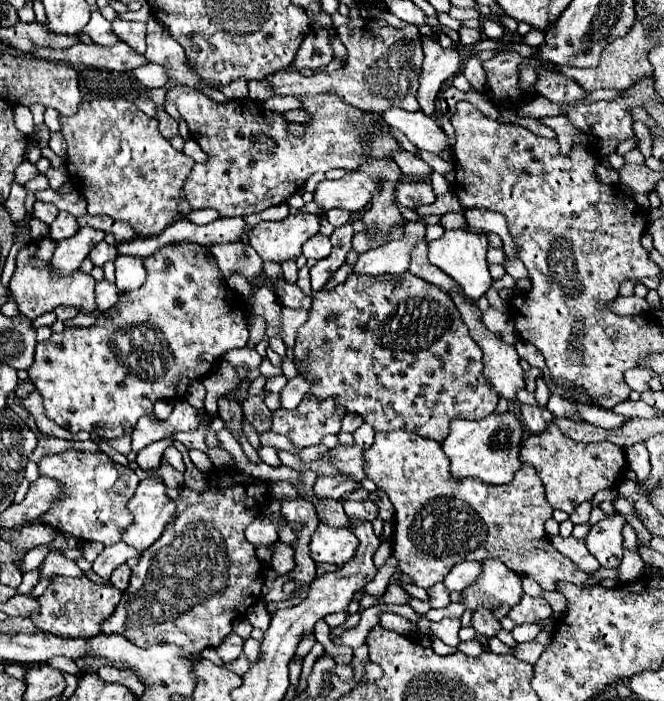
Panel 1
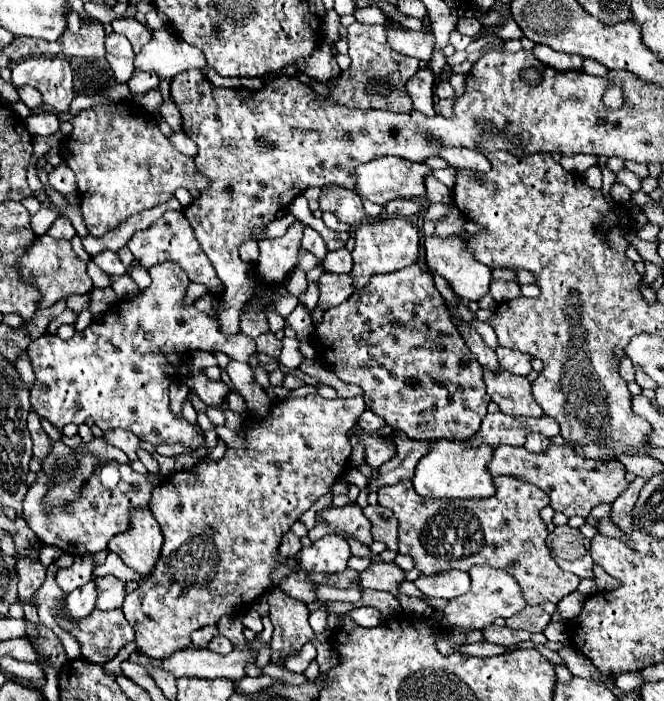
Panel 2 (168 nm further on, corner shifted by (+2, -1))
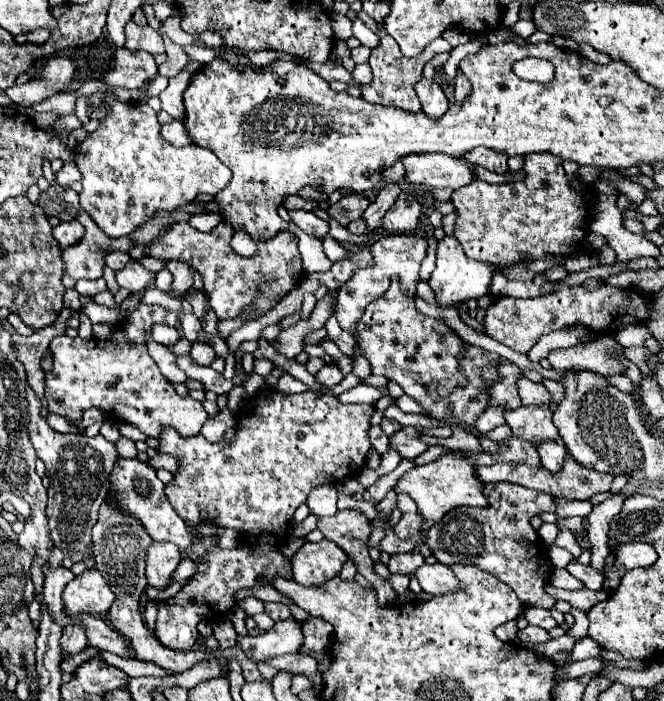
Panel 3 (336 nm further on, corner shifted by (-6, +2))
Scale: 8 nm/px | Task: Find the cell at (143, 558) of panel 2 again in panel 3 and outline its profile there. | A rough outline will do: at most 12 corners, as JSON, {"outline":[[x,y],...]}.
{"outline":[[174,544],[148,548],[148,586],[164,590],[182,560]]}

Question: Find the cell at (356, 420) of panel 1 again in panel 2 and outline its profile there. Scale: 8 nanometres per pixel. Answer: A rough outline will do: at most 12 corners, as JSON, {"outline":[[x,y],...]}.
{"outline":[[368,409],[358,417],[358,427],[376,431],[384,419]]}

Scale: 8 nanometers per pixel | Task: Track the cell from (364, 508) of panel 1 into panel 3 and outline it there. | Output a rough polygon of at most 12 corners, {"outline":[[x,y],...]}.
{"outline":[[342,510],[318,520],[326,540],[356,562],[388,606],[396,592],[380,578],[368,556],[370,522],[358,510]]}

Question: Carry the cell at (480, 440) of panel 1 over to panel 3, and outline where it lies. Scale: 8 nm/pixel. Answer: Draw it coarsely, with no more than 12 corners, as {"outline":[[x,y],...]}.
{"outline":[[442,456],[404,474],[422,530],[460,506],[486,506],[474,466]]}

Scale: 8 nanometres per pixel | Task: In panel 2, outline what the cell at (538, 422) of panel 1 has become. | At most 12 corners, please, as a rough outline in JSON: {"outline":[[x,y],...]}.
{"outline":[[530,433],[526,437],[528,451],[544,451],[550,445],[548,437],[540,433]]}

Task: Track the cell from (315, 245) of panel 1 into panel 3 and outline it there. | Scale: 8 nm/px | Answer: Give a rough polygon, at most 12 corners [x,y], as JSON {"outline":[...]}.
{"outline":[[288,210],[290,220],[306,234],[324,238],[328,222],[308,210]]}

